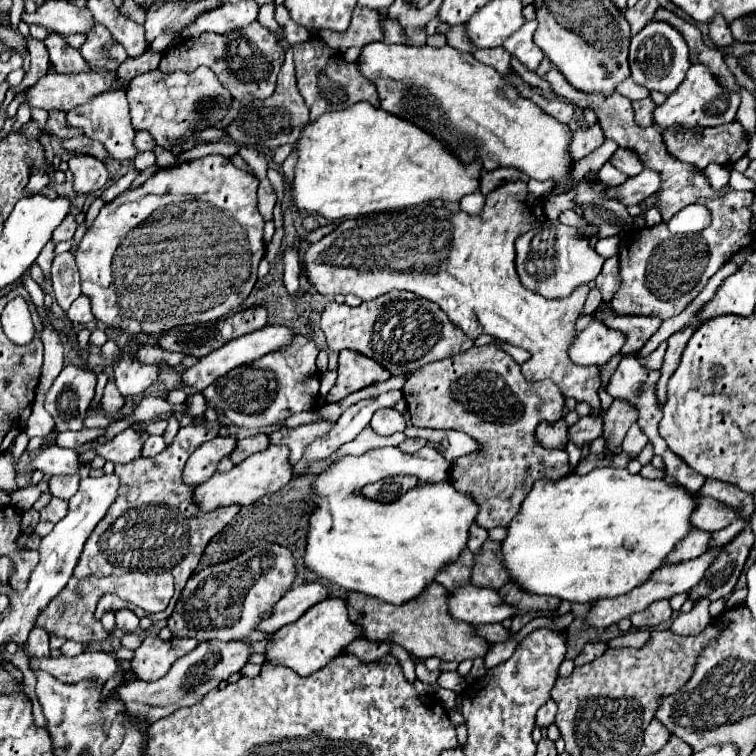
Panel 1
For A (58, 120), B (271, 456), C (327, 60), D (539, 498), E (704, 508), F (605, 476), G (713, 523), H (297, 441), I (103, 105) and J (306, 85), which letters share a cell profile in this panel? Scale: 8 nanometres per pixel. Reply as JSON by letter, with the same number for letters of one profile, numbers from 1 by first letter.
{"A":1,"B":2,"C":3,"D":4,"E":5,"F":4,"G":5,"H":6,"I":7,"J":3}

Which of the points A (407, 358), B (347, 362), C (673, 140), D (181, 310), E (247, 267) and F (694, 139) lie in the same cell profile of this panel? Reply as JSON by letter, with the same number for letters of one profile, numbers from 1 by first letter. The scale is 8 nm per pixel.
{"A":1,"B":2,"C":3,"D":4,"E":4,"F":3}

